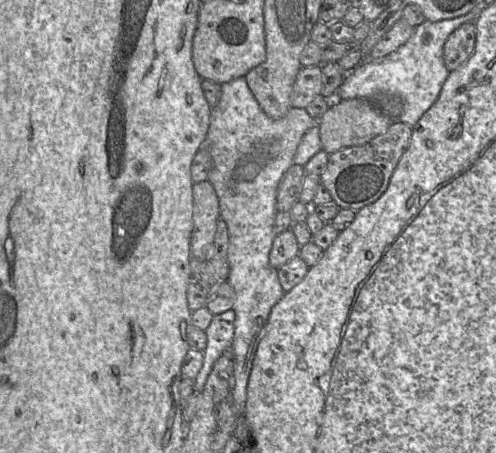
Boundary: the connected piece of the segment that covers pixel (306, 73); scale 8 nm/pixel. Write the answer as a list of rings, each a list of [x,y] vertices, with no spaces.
[[[301,67],[296,76],[290,96],[291,107],[306,108],[315,96],[321,94],[321,89],[321,67]]]

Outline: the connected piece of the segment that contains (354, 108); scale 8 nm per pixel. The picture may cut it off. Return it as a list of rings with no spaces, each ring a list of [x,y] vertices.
[[[348,99],[330,102],[330,107],[317,121],[322,150],[332,154],[341,149],[363,145],[384,134],[392,121],[366,99]]]

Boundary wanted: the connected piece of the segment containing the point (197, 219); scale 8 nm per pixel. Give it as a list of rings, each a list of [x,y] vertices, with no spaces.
[[[209,181],[194,183],[192,196],[191,259],[208,260],[214,243],[217,222],[220,219],[219,199]]]

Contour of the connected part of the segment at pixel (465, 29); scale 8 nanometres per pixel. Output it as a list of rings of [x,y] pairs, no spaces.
[[[474,22],[462,24],[447,38],[443,59],[449,72],[464,64],[474,51],[476,41],[476,26]]]

